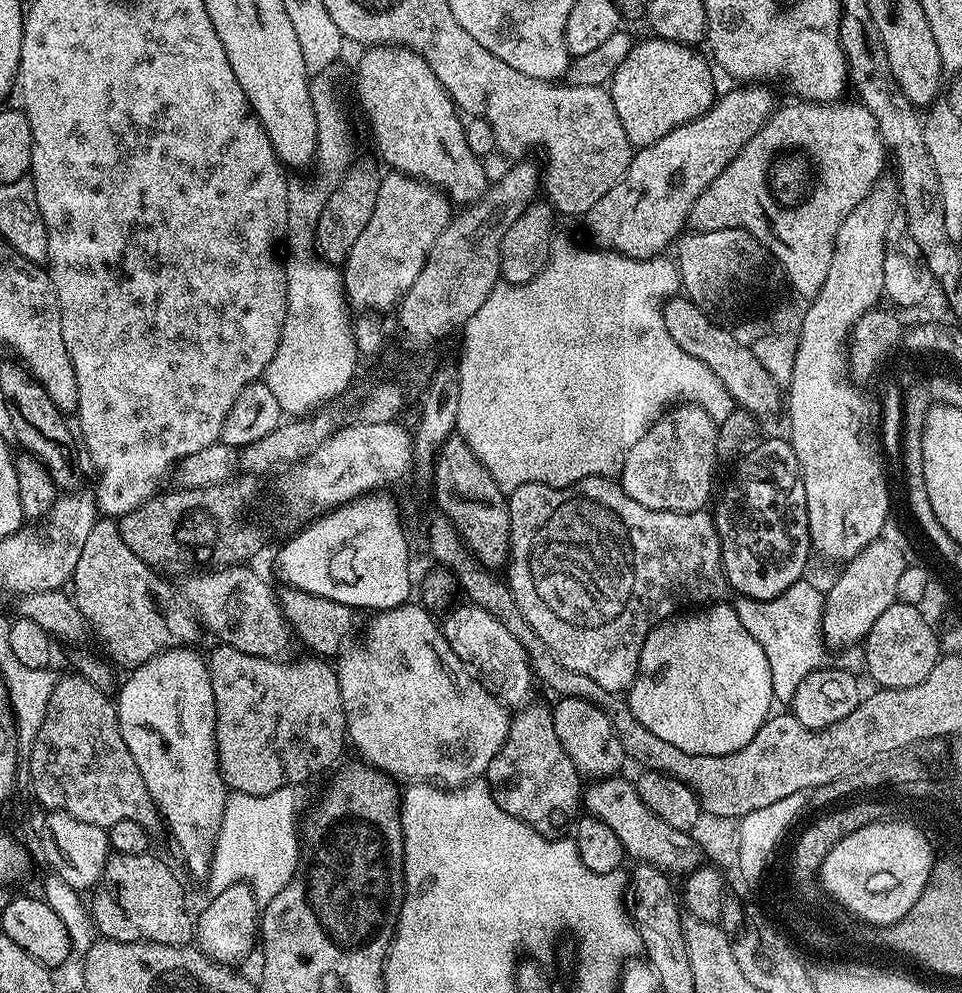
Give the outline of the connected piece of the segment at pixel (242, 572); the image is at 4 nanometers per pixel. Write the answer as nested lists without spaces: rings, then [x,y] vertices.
[[[237,566],[234,568],[221,568],[208,570],[203,574],[192,574],[187,577],[182,588],[182,596],[187,607],[194,613],[197,621],[204,624],[217,636],[217,641],[229,644],[232,648],[242,650],[251,656],[266,656],[269,658],[283,657],[288,643],[293,643],[292,629],[289,628],[284,611],[280,609],[277,593],[256,572],[251,572],[251,567]]]

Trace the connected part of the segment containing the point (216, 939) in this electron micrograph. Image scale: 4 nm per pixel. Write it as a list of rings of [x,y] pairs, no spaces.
[[[245,883],[226,886],[226,890],[215,893],[211,899],[201,910],[200,921],[195,921],[195,943],[199,951],[216,963],[236,966],[239,960],[244,960],[251,954],[252,947],[257,947],[262,905],[256,899],[252,887]]]

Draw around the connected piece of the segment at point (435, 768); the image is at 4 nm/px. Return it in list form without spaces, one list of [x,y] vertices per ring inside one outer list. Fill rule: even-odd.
[[[409,602],[397,608],[388,608],[384,612],[375,613],[371,617],[373,620],[369,622],[368,629],[364,632],[364,637],[360,640],[360,645],[357,648],[349,647],[341,655],[339,657],[340,664],[335,665],[335,670],[338,686],[342,690],[342,706],[346,714],[348,740],[351,747],[353,744],[368,759],[365,761],[371,767],[383,772],[389,778],[395,778],[397,781],[404,780],[403,782],[434,784],[438,788],[451,790],[462,788],[464,785],[472,783],[473,780],[481,779],[487,773],[490,762],[494,762],[494,754],[498,754],[506,742],[510,716],[505,705],[483,683],[477,682],[475,684],[468,677],[469,669],[460,661],[458,654],[454,654],[454,650],[450,650],[450,642],[446,642],[441,627],[437,621],[436,624],[432,621],[432,616],[433,613],[420,602]]]

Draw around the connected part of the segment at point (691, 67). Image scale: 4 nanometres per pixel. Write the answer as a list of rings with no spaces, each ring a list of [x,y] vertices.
[[[647,39],[641,44],[640,41],[633,43],[626,62],[618,66],[610,81],[614,110],[618,110],[622,130],[626,130],[626,138],[633,146],[658,142],[658,138],[670,134],[670,130],[709,112],[718,99],[713,69],[703,51],[696,52],[700,50],[691,44]]]

